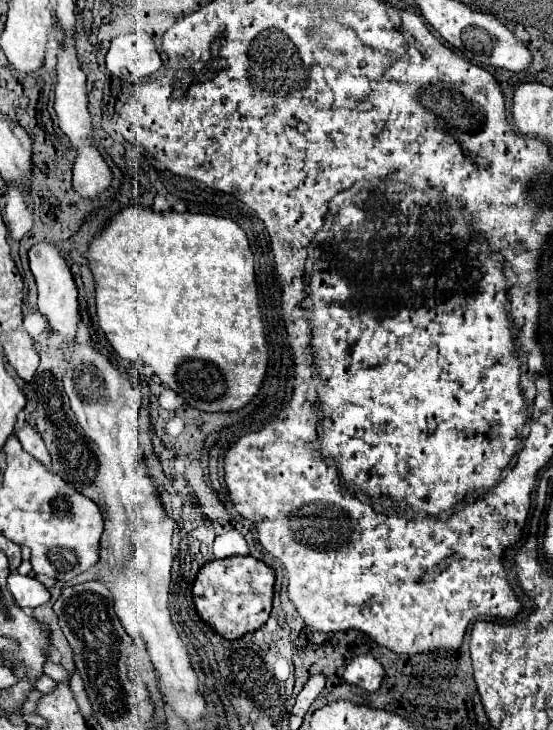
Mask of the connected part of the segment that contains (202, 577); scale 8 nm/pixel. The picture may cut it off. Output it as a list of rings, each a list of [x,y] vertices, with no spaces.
[[[252,556],[206,562],[192,586],[192,598],[200,618],[226,640],[236,640],[248,632],[256,632],[270,616],[272,594],[274,570]]]

